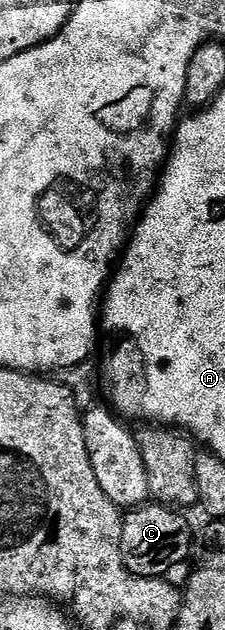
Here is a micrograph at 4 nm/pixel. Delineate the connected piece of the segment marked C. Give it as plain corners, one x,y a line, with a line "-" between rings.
147,502
125,513
122,522
124,566
134,576
162,578
190,556
190,524
173,507

